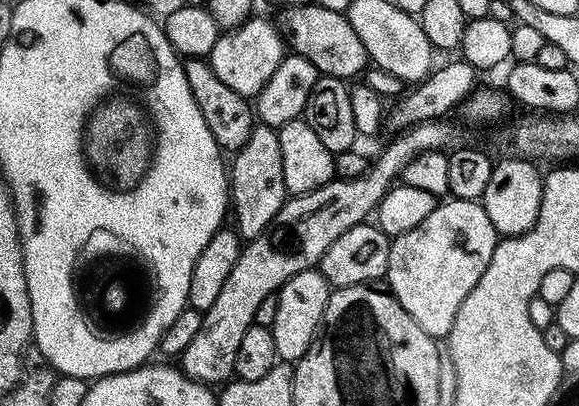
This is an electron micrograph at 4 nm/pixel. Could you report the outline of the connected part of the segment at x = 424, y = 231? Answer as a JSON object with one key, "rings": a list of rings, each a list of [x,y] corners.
{"rings":[[[450,198],[442,203],[416,230],[393,237],[384,277],[385,283],[390,283],[389,291],[416,318],[420,330],[435,338],[449,337],[464,298],[480,282],[480,274],[488,270],[492,250],[496,250],[500,239],[479,201]]]}

